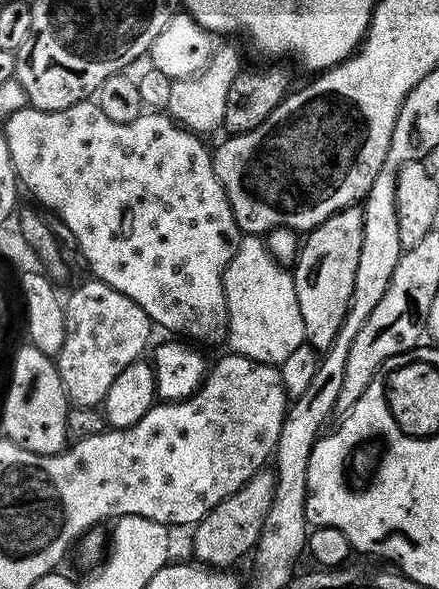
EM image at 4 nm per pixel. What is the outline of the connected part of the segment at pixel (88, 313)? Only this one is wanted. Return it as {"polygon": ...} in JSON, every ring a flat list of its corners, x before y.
{"polygon":[[87,278,87,283,82,283,70,295,70,300,64,303,66,319,66,336,64,337,63,347,56,356,56,364,59,379,63,383,63,389,69,402,76,408,94,407,105,400,108,389,116,377,128,365,139,362,143,358,142,350,146,347,146,342,150,339,152,324,150,318,124,293,112,289,106,283,101,283,99,279]]}

